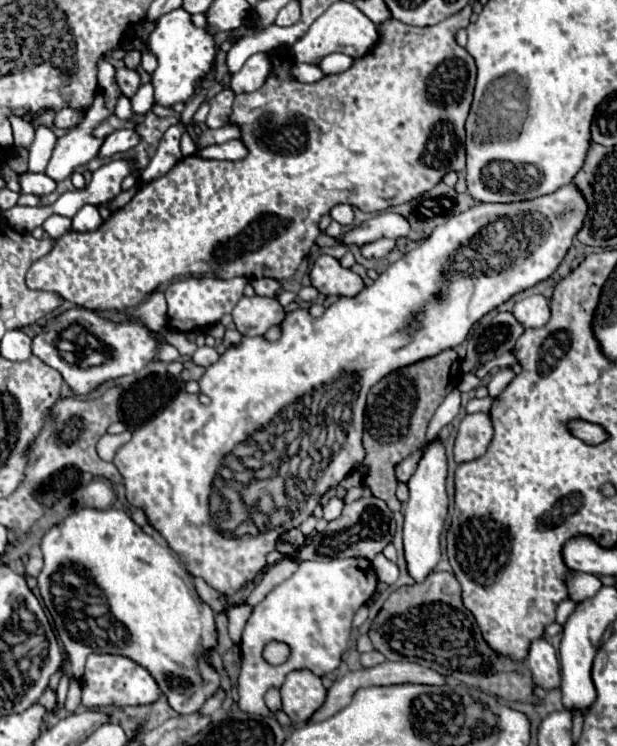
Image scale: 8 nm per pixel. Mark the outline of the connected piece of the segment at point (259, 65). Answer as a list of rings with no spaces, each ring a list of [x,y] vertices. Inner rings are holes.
[[[253,54],[247,58],[245,66],[231,78],[231,88],[235,94],[247,94],[259,90],[269,76],[269,54]]]

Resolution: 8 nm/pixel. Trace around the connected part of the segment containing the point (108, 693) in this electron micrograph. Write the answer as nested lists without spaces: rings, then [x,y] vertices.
[[[89,654],[85,674],[81,678],[83,690],[83,706],[105,708],[105,706],[139,706],[139,704],[153,704],[161,696],[161,688],[153,680],[153,676],[131,658],[115,656],[115,654]]]

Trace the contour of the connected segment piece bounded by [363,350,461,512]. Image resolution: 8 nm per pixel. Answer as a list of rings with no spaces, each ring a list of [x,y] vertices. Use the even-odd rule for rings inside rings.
[[[443,350],[437,356],[425,358],[421,362],[403,366],[401,370],[391,372],[389,376],[381,378],[367,394],[365,406],[365,432],[363,432],[363,446],[367,450],[365,464],[371,472],[365,476],[363,484],[371,488],[373,496],[385,500],[385,504],[397,512],[401,510],[401,502],[395,496],[395,466],[413,454],[421,442],[425,440],[427,424],[433,418],[439,404],[445,396],[457,386],[459,378],[455,370],[459,370],[461,360],[455,350]]]

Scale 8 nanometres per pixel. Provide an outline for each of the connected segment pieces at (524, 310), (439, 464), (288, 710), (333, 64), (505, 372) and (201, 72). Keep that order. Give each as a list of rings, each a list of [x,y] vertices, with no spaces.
[[[531,294],[515,304],[513,314],[525,328],[541,328],[549,320],[549,300],[541,294]]]
[[[433,440],[415,474],[409,478],[409,500],[405,502],[405,524],[403,524],[403,546],[405,546],[405,560],[407,572],[415,582],[423,582],[429,572],[437,566],[441,558],[439,550],[439,536],[443,530],[443,520],[447,518],[447,492],[445,492],[445,478],[447,478],[447,458],[445,448],[439,440]]]
[[[293,670],[281,684],[281,708],[295,724],[303,724],[323,702],[327,690],[311,670]]]
[[[339,54],[339,58],[329,58],[329,70],[327,70],[325,74],[345,72],[353,62],[355,62],[355,58],[351,58],[351,56],[347,56],[347,54]]]
[[[505,368],[499,370],[493,378],[491,378],[491,382],[489,382],[489,396],[491,398],[495,398],[511,380],[515,377],[515,373],[513,372],[512,368]]]
[[[183,8],[171,10],[157,20],[153,34],[149,34],[147,38],[147,46],[149,52],[159,62],[153,76],[153,86],[155,86],[155,102],[161,106],[187,102],[193,96],[193,92],[201,86],[203,78],[211,70],[217,56],[215,36],[209,34],[205,28],[197,28],[191,22],[191,14]]]

